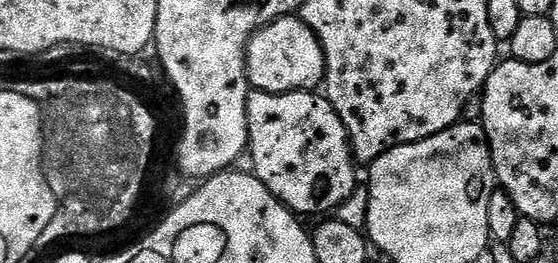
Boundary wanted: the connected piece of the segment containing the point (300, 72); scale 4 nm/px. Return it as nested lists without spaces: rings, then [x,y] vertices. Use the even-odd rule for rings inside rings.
[[[298,16],[278,17],[272,25],[258,29],[247,45],[247,83],[261,93],[302,93],[315,91],[324,84],[327,64],[317,35]]]

